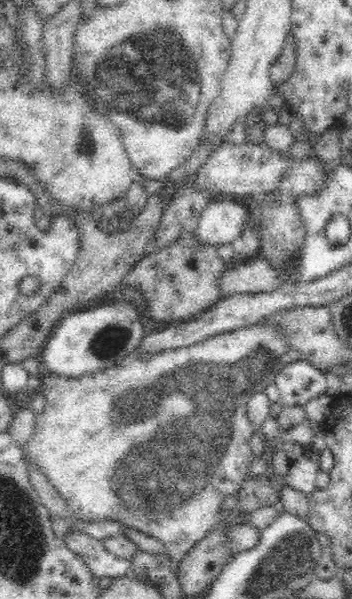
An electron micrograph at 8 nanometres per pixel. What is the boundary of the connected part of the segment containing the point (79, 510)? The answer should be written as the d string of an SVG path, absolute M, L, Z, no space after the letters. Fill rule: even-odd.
M263 322L263 324L255 324L255 326L247 326L247 328L237 328L237 330L231 330L231 332L221 332L221 334L215 334L211 338L205 338L203 342L183 346L183 348L169 348L169 350L161 350L161 352L155 352L155 354L149 354L149 352L145 354L143 350L135 350L133 354L123 358L123 362L119 362L119 366L111 366L111 368L103 368L99 372L83 374L81 378L43 376L41 378L41 382L43 382L41 392L47 396L47 412L43 416L37 416L35 434L21 446L23 462L27 466L27 460L33 458L39 464L43 464L43 470L45 470L47 478L51 480L51 484L59 492L59 496L67 502L69 514L75 520L81 520L81 522L115 520L117 524L121 524L125 528L139 530L147 536L151 536L151 538L159 538L165 544L165 548L169 550L169 554L173 556L173 566L177 566L179 560L197 542L203 542L203 538L207 538L207 534L211 534L211 530L215 530L215 526L219 526L219 522L223 522L227 518L233 518L233 510L227 510L223 506L223 502L231 494L241 490L243 482L249 476L249 466L253 462L253 452L251 452L249 440L251 440L251 436L255 434L257 428L249 422L249 416L247 416L249 398L257 392L265 392L265 388L269 384L275 384L277 374L287 364L293 364L299 358L301 358L301 352L297 348L293 348L289 342L285 342L285 332L275 330L275 326L271 326L269 322ZM169 432L175 434L177 438L169 440ZM107 436L149 436L149 438L107 438Z

